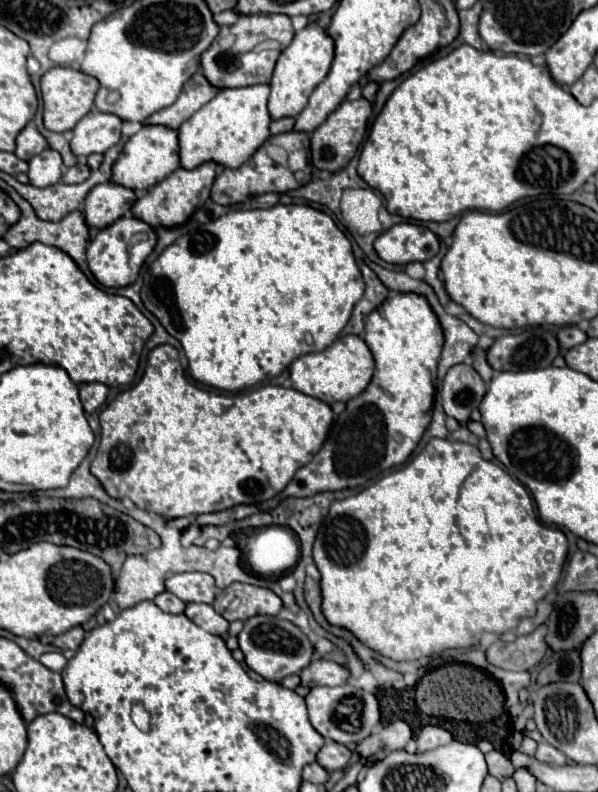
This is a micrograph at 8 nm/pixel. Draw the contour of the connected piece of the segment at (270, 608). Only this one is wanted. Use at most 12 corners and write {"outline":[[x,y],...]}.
{"outline":[[228,586],[213,602],[227,621],[275,616],[281,600],[261,586]]}

